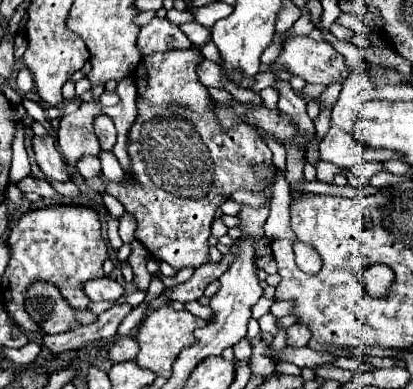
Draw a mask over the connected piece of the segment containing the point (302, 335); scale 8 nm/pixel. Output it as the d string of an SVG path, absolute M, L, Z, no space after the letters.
M295 323L287 329L287 343L293 347L303 347L311 339L311 329L305 323Z

